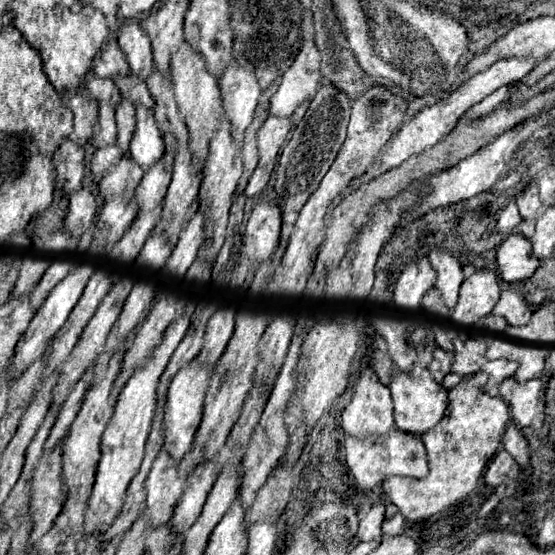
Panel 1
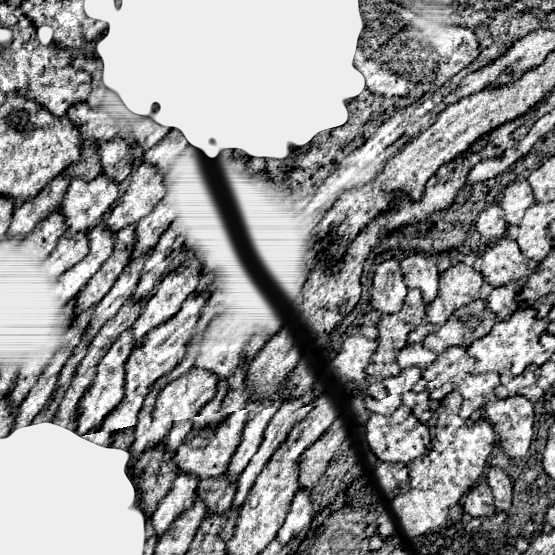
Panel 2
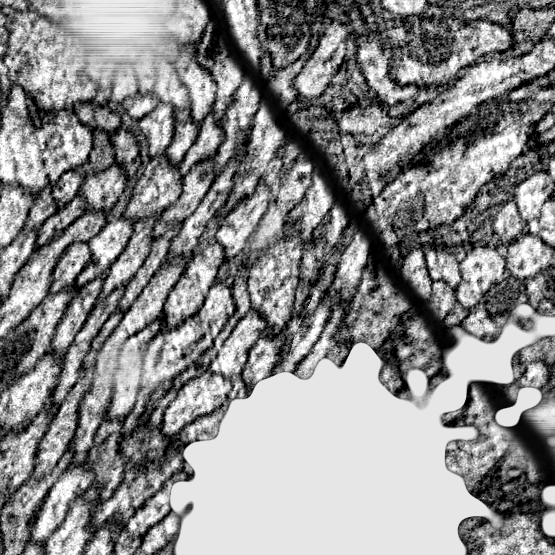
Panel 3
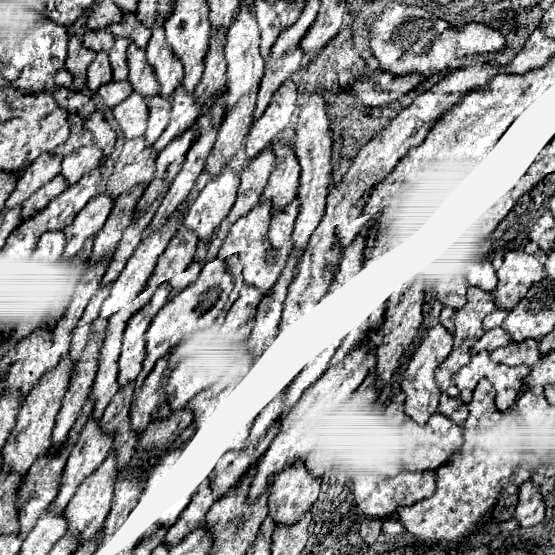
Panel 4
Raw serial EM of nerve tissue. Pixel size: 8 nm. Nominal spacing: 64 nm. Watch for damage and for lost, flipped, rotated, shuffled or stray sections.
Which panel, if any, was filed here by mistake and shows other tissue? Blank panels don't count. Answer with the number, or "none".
none

